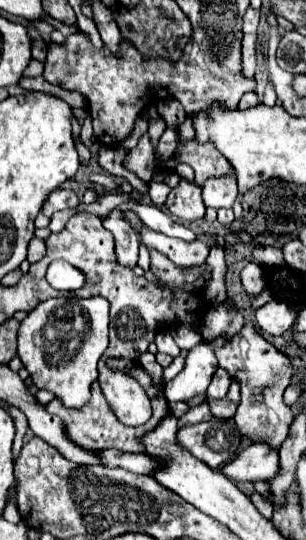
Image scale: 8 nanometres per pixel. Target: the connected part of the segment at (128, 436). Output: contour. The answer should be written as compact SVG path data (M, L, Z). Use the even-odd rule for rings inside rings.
M130 363L130 375L144 383L144 391L148 393L150 401L152 401L152 417L140 425L140 427L128 427L124 423L118 421L118 417L114 417L104 393L100 391L100 385L92 385L92 399L90 399L90 405L86 405L86 409L66 409L58 399L50 401L46 405L46 411L52 413L52 415L58 415L64 423L64 429L66 429L66 435L70 441L74 441L78 447L82 449L88 449L88 451L98 451L98 449L108 449L108 447L114 447L118 451L132 451L132 453L140 453L142 449L138 449L138 437L142 437L142 433L148 433L148 429L154 429L154 425L158 425L158 421L166 415L166 409L168 409L168 401L164 397L164 391L162 387L156 387L152 385L148 373L144 373L144 369L138 365L138 363Z

